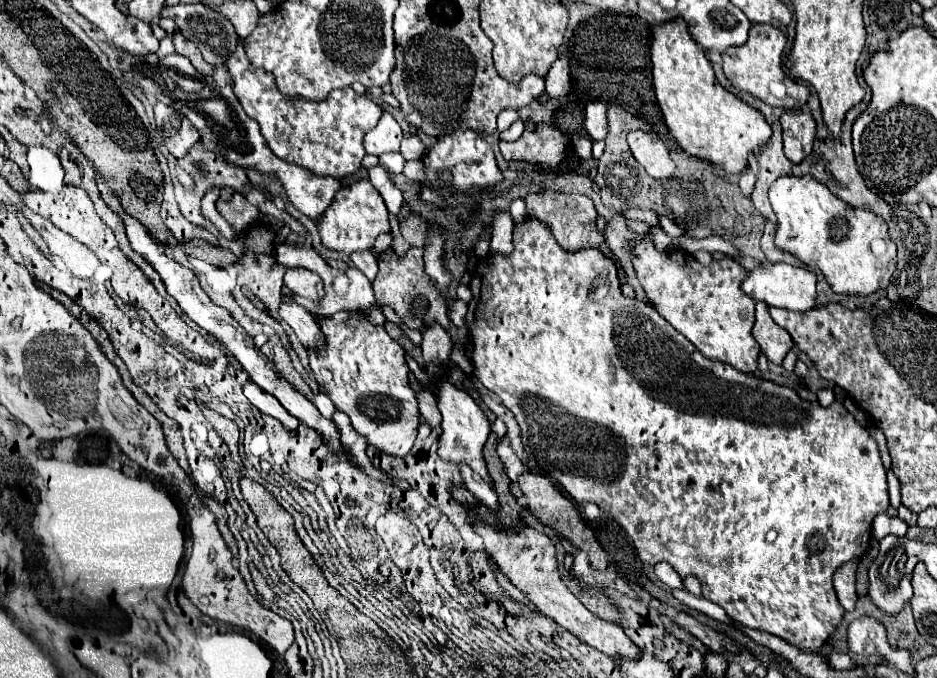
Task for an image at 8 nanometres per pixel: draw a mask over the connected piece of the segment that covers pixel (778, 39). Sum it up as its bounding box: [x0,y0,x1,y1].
[723,25,809,109]

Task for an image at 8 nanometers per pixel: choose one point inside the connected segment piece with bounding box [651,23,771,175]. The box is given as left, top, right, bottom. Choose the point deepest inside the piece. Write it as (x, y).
(706, 121)

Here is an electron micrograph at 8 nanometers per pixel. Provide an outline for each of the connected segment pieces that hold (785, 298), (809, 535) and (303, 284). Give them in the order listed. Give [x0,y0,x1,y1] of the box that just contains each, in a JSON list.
[[741,263,815,311],[465,215,889,653],[285,267,323,299]]

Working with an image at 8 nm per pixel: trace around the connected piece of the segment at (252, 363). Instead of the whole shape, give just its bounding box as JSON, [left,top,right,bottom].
[95,175,347,457]

